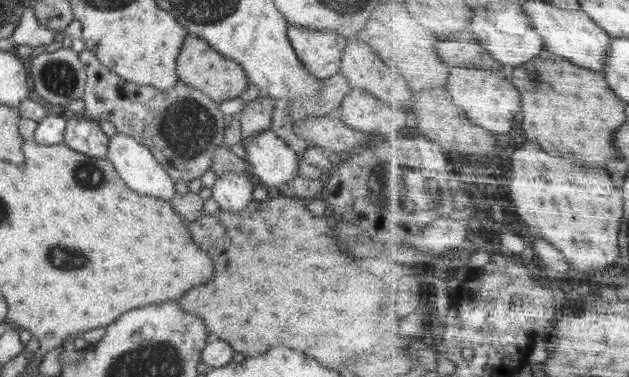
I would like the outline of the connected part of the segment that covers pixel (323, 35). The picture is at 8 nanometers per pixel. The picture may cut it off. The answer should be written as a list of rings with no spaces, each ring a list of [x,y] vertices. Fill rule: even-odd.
[[[288,23],[287,37],[302,65],[319,79],[341,72],[341,56],[347,37],[334,31],[319,31]]]

